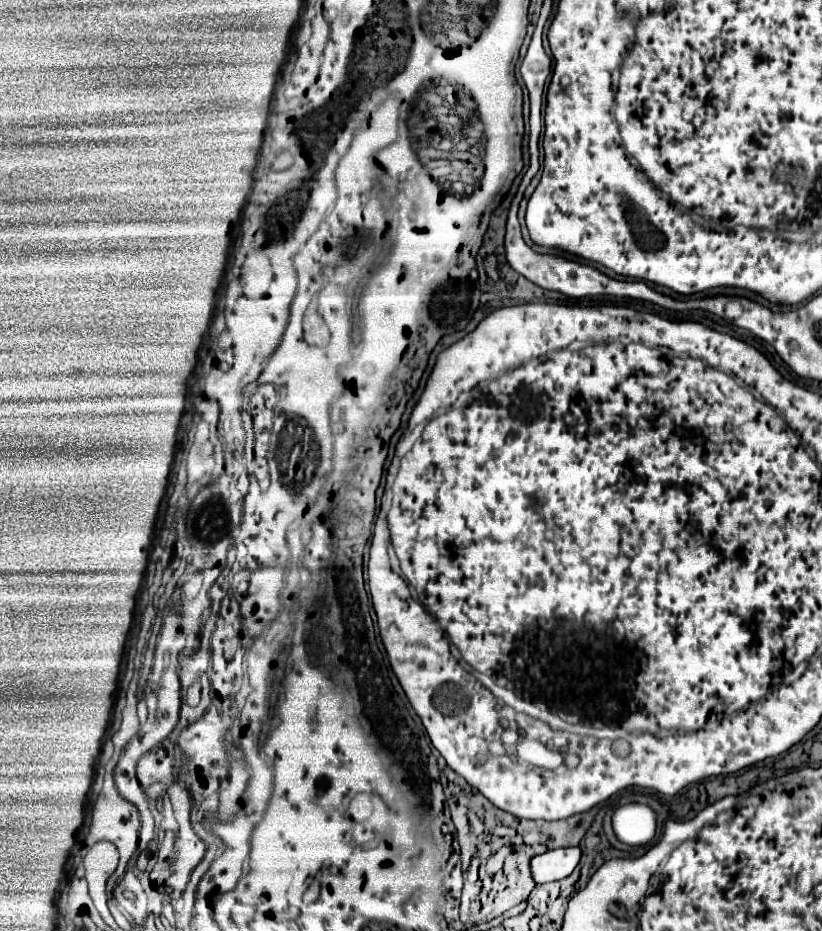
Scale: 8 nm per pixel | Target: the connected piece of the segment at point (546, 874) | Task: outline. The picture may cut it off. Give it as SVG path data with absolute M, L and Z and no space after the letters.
M560 847L536 855L532 859L532 875L536 883L550 883L568 877L582 857L580 847Z

